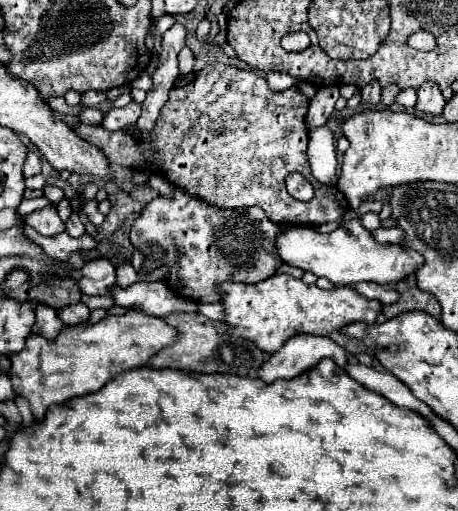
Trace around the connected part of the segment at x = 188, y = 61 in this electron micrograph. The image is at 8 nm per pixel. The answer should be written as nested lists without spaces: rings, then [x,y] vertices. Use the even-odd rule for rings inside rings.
[[[185,47],[185,49],[179,53],[177,61],[179,61],[179,71],[181,71],[181,75],[189,75],[189,73],[193,71],[195,59],[193,59],[193,53],[191,53],[191,49],[187,49],[187,47]]]

